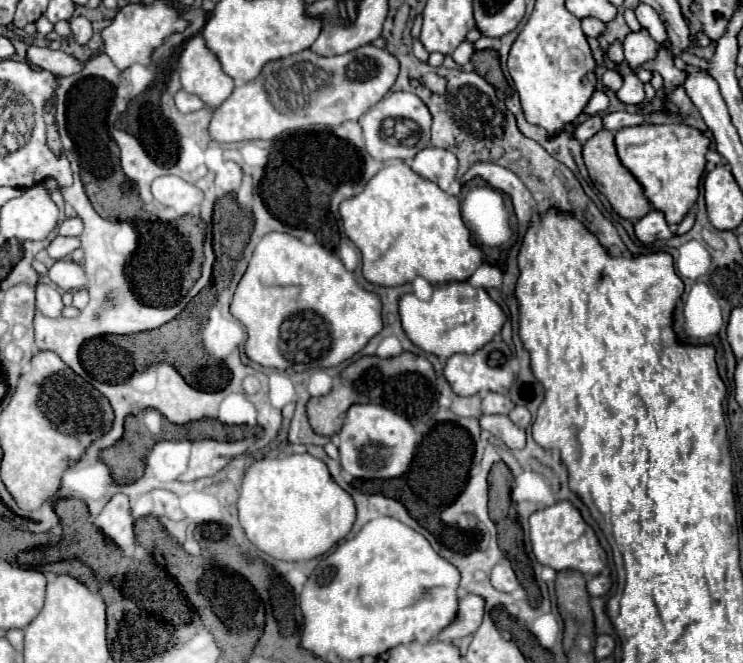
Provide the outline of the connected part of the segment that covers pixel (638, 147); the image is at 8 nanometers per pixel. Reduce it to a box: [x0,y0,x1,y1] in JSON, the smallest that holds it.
[614,124,710,226]

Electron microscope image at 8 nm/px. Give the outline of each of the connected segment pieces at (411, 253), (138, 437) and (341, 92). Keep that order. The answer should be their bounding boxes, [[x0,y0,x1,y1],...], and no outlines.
[[338,162,482,286],[100,412,160,484],[208,44,398,144]]

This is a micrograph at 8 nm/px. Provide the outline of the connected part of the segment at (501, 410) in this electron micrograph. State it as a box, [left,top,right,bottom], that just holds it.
[482,392,514,414]

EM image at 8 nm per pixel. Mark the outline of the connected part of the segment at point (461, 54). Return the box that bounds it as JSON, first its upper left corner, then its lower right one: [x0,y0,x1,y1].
[452,40,474,66]

